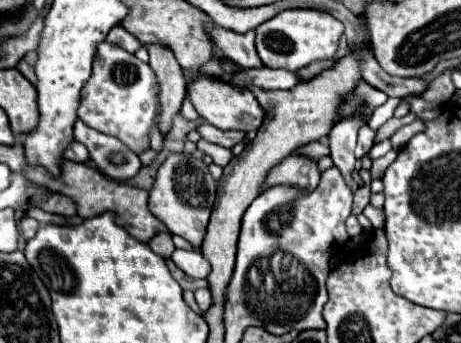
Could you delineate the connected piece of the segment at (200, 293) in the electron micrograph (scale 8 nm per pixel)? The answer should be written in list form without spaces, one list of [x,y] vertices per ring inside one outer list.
[[[200,288],[200,290],[196,290],[194,294],[196,294],[196,302],[198,302],[198,306],[200,306],[200,312],[204,314],[204,312],[214,304],[214,302],[212,302],[212,292]]]

